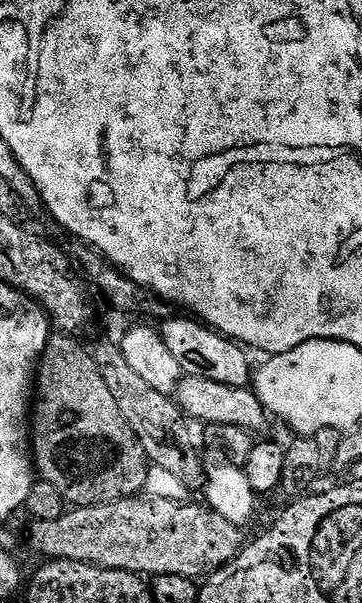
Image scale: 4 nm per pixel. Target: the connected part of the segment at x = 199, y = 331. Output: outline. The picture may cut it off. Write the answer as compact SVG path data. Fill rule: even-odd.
M178 314L175 320L167 319L166 325L161 325L160 331L164 338L164 344L180 362L183 373L196 378L212 378L212 382L224 382L224 386L247 387L252 380L252 367L247 349L243 345L233 341L221 332L202 323L197 318L191 318L186 314Z

